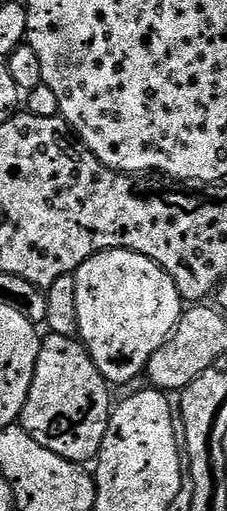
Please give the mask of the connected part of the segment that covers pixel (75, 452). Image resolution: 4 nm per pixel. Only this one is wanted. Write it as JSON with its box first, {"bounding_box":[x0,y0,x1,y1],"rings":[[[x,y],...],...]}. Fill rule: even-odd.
{"bounding_box":[21,332,113,462],"rings":[[[48,332],[39,343],[37,367],[21,418],[23,430],[37,439],[41,447],[49,447],[53,455],[61,455],[61,459],[94,462],[109,427],[113,408],[111,392],[112,386],[101,375],[82,341]]]}

